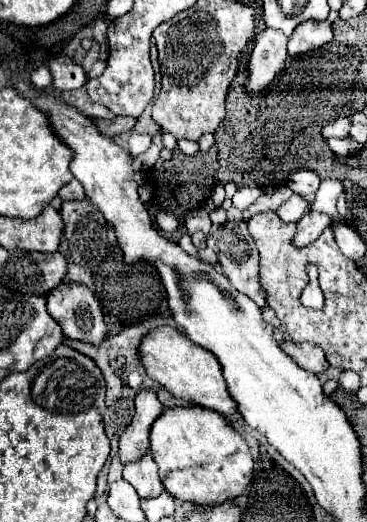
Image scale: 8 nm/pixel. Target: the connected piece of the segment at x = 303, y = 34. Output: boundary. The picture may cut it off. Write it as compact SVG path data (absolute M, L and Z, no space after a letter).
M309 19L309 23L301 23L301 27L297 27L297 31L293 31L293 35L289 37L289 55L299 55L305 51L319 49L331 39L333 39L333 33L331 33L329 21L313 23Z

